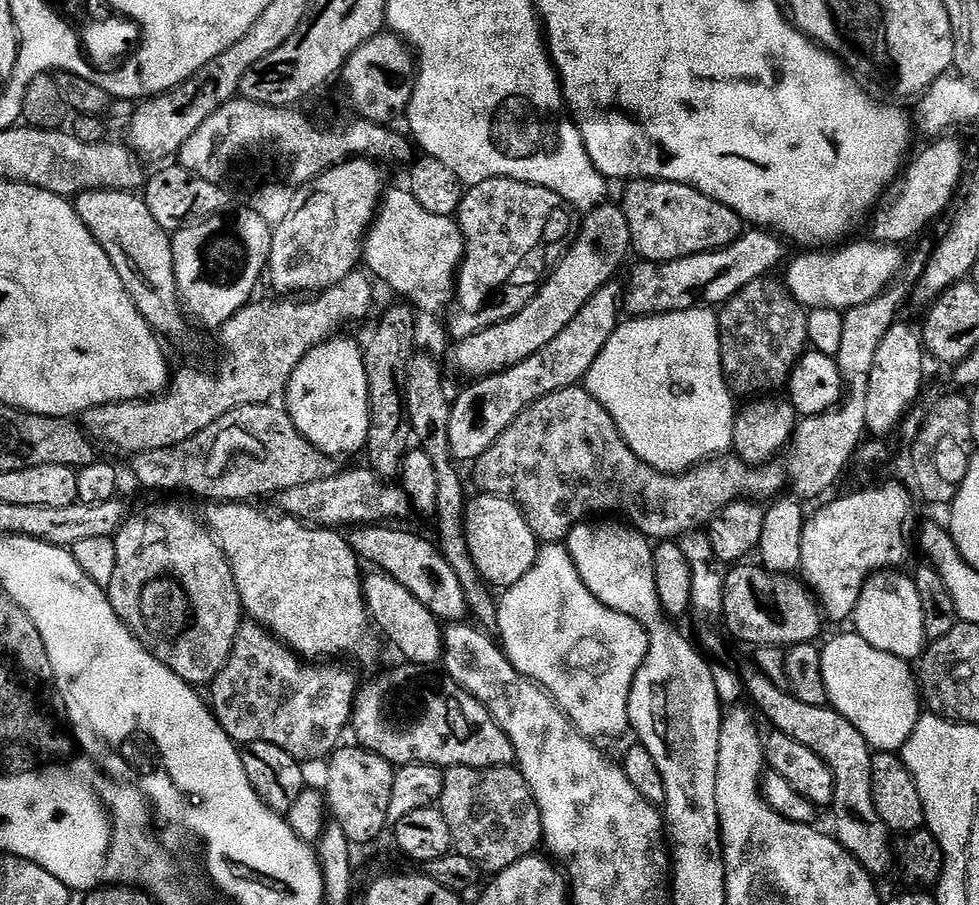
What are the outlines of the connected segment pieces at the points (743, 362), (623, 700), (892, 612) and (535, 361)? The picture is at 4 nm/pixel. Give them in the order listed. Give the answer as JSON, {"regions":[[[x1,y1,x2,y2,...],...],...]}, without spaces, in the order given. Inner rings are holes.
{"regions":[[[761,278,750,282,744,287,741,292,734,294,726,303,722,305,718,312,718,319,720,321,720,353,722,354,722,370,724,376,728,380,728,387,732,389,733,393,740,394,740,392,756,392,752,394,768,394,771,393,771,388,783,389,788,383,788,377,792,372,792,367,795,366,798,357,809,347,808,342,808,317,809,313,806,311,804,305,800,304,792,293,788,291,783,283,780,284,773,278]],[[545,543,543,547,541,547,534,566,530,570,526,570,526,574,522,574,522,578,518,578,518,582,514,582,509,586,503,595,499,597,498,605,498,626,500,627,498,640,502,645,504,655,507,656,509,662,511,662,523,676,539,684,540,687,556,701,557,706,568,716,568,721,574,725,582,735,589,738,597,738,596,736,620,736,624,731,626,733,629,731,628,699,630,698,630,690,632,689,636,672,642,666,642,662,646,658,648,636,640,636,640,630,643,627,634,617,622,614,613,608,607,608,598,598,594,598,592,591,582,582,582,578,578,574,578,570,572,561,572,555,568,553,567,547,565,547,563,543],[632,640,640,640,640,644,636,644,636,648,632,648]],[[900,570,875,572,862,586,862,594,858,598,858,606,852,612,851,623,856,624,855,635,870,642,870,646,879,652,916,662,924,655,926,647,922,602,918,598,915,579,911,575,903,576,902,573]],[[609,282,602,285,588,299,586,306,582,306,582,310,578,310,578,314,570,322,570,326,566,326,552,342,546,342,546,346,542,346,542,350,530,354,524,360,519,360,511,368,481,375,476,378,478,380,474,381,473,384,466,385,457,396,455,394,454,399,451,401,452,409,450,410,449,425,453,456,460,460,483,456,484,452,501,436,502,431,510,426,510,422,514,422,514,418,518,418,518,414,522,414,524,408,529,408,535,400,550,394,554,390,574,388,583,381,584,375,588,373,590,366,594,364,594,358,598,358,598,354,602,352,602,346,606,346,606,342,610,340,610,334,614,334,614,330,622,322,622,301,626,288,623,283,616,283]]]}

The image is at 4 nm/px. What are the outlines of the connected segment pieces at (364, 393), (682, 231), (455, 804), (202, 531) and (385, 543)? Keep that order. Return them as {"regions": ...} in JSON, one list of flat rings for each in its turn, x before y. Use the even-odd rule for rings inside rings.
{"regions":[[[336,336,319,344,295,368,284,391,288,413,301,434,313,444,325,457,348,456,351,452,363,449,370,434,369,383,366,382,366,370,363,351,359,343]],[[631,183,625,187,622,207,624,210,630,210,628,225,634,252,635,255,637,252,645,261,663,262,693,256,699,252,713,252,716,248,724,248,727,244,733,244,741,232,745,231,746,224,740,219,740,215,730,206,718,202,714,197,700,198,700,192,692,194,692,188,686,190,686,184,668,186,668,188,672,188,672,192,668,192,670,194,668,202,672,204,638,206,638,200,636,200,638,188],[698,208,702,212,696,212],[656,220,658,224,662,224,660,230,656,230]],[[458,764,447,769,442,776,438,807,446,818,446,826,450,826,453,849,482,866,496,864,497,869,506,868,523,856,533,855,544,839,538,802,534,802,534,794,516,766,475,768]],[[156,504,153,508,148,508,145,512,138,513,137,516,136,513,129,515,114,537,116,541,116,561,114,562,114,574,108,583,106,595,108,601,112,604,112,609,123,620,129,632,144,645,147,651,158,657,163,667,170,669,174,675,183,678,186,684,193,686,204,684,204,686,208,686,216,679,216,675,230,658,232,647,234,646,234,638,238,634,242,623,242,605,240,603,240,595,236,589,236,583,234,582,232,568,228,565,228,560,225,558,223,550,220,549,215,535,201,521,200,524,190,513,183,512,182,509,175,508,172,504]],[[382,522,361,523,349,532,352,533,347,533,348,545,361,561,369,560,373,567,394,577,437,616,452,612,458,616,465,611,462,587,433,541,428,542,410,530,384,526]]]}

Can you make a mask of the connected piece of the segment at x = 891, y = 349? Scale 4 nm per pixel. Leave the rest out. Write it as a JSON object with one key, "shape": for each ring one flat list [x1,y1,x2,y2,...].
{"shape":[[897,322,886,330,870,370,870,386,866,394,869,429,890,428,903,416,904,410,915,400,924,384,924,360,926,349,917,329,915,332,910,325]]}

